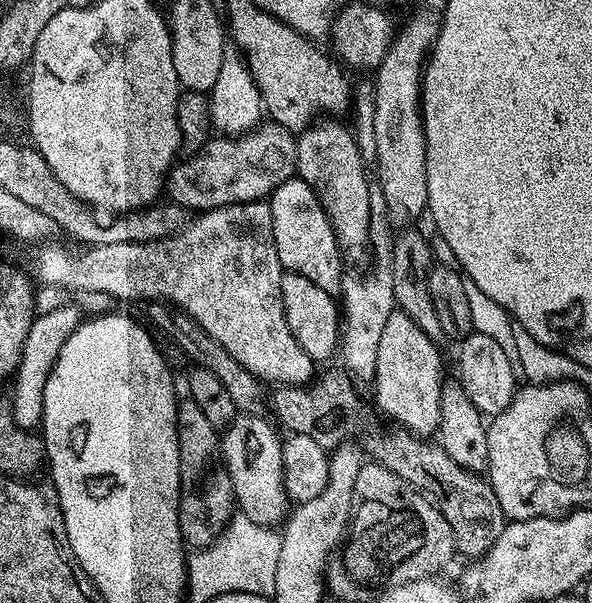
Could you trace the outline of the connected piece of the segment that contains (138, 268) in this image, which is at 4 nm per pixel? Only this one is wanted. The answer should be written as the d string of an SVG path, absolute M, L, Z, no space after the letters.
M270 202L231 204L228 207L204 211L198 217L192 218L176 235L152 243L97 245L77 250L81 251L70 251L69 248L62 247L59 241L38 244L31 255L31 263L35 266L34 278L40 284L65 291L67 289L72 293L109 293L116 301L166 301L172 307L187 312L187 315L193 317L193 321L197 321L197 325L201 325L201 329L205 329L205 333L209 333L213 341L224 346L245 370L260 381L268 379L271 385L303 385L316 374L316 364L309 357L309 353L305 353L305 349L297 345L285 317L281 297L281 277L284 269L277 257L277 245L273 241Z

